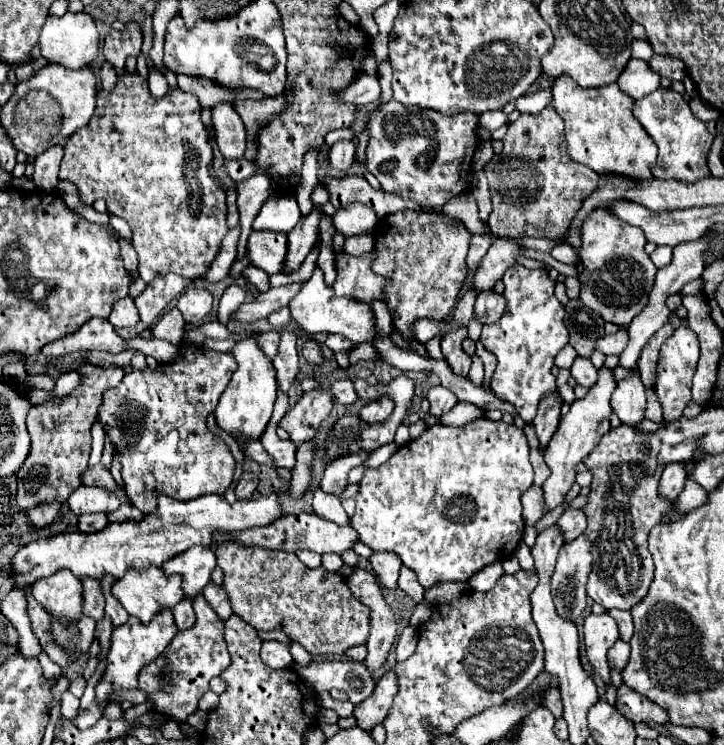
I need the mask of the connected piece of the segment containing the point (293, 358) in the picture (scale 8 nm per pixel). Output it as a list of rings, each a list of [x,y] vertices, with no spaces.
[[[281,330],[281,344],[279,354],[273,358],[273,366],[277,370],[277,386],[283,394],[293,386],[297,370],[299,370],[299,356],[297,356],[297,336],[295,332]]]

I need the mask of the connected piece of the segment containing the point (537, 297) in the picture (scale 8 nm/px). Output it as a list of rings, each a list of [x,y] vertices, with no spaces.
[[[515,264],[503,274],[503,284],[507,308],[495,324],[483,326],[481,342],[497,356],[491,390],[501,400],[511,402],[525,422],[531,422],[541,396],[557,390],[551,368],[555,354],[569,342],[569,332],[563,322],[565,306],[555,298],[555,282],[549,278],[547,270],[529,270]]]

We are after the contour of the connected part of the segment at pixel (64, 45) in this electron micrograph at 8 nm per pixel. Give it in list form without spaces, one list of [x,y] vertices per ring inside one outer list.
[[[67,12],[59,18],[57,16],[47,18],[47,22],[43,24],[43,30],[41,30],[39,44],[41,44],[41,56],[47,58],[49,62],[61,64],[61,66],[71,68],[71,70],[79,70],[83,66],[91,66],[93,60],[97,58],[99,32],[97,32],[97,26],[89,14]]]

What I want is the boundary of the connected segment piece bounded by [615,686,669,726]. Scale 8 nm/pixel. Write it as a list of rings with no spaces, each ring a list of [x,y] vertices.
[[[621,686],[617,690],[617,704],[615,708],[631,722],[655,722],[659,726],[669,724],[667,712],[661,710],[655,702],[651,702],[649,698],[639,696],[635,690]]]

